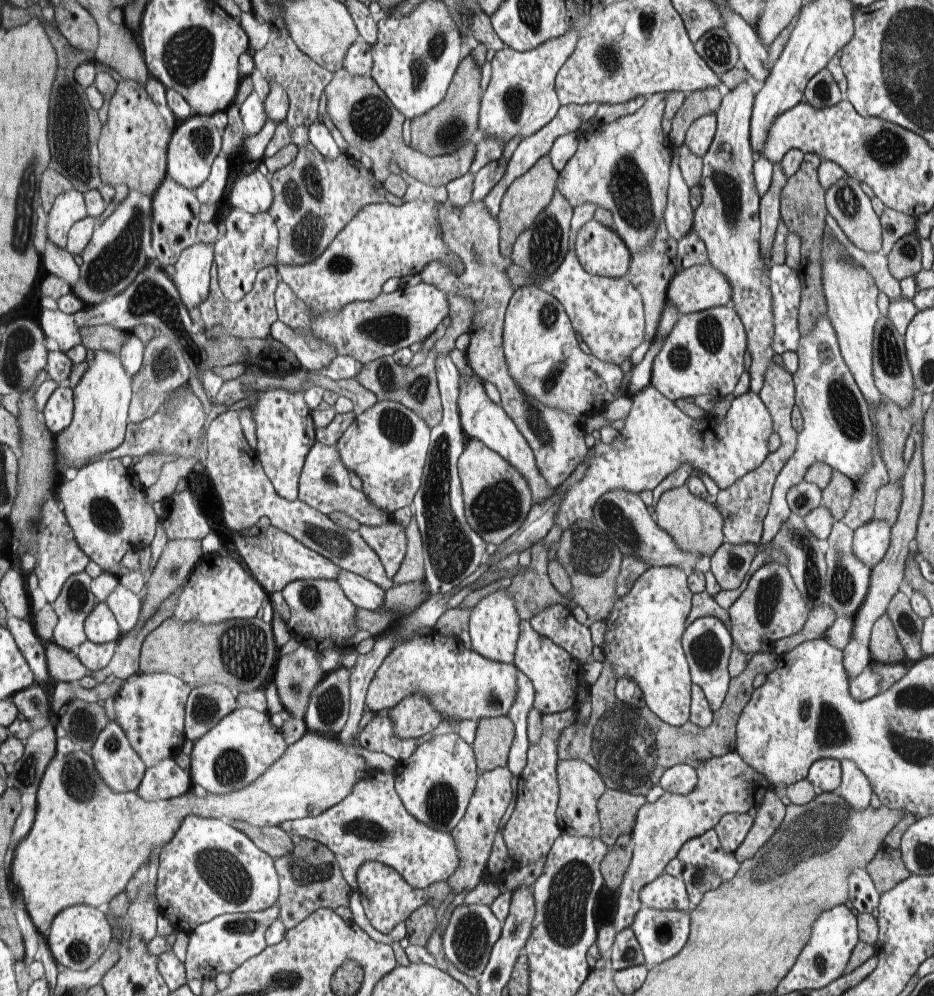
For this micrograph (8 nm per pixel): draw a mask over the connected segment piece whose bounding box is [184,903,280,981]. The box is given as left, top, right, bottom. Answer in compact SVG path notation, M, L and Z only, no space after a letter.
M279 904L266 910L247 913L228 913L196 927L189 932L185 965L188 980L214 980L220 973L232 974L241 964L247 962L267 947L266 932L279 918Z

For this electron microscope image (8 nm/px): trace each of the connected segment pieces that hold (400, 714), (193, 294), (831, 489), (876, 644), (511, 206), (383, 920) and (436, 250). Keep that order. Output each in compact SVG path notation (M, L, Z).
M420 692L406 696L390 712L394 728L396 728L396 738L408 740L408 738L418 738L427 732L436 729L440 722L444 720L428 702L426 696Z
M196 242L180 255L173 282L188 310L202 304L209 294L214 244Z
M834 470L828 486L822 491L821 504L830 510L834 521L842 521L846 516L852 502L852 494L855 493L854 483L842 472Z
M884 613L872 626L869 650L871 658L882 664L896 664L907 662L907 656L898 634L894 630L894 624L890 622L888 614Z
M549 154L542 156L536 161L536 164L527 170L522 176L519 176L504 193L500 212L497 215L497 220L500 222L500 233L502 238L502 253L505 257L513 256L513 247L516 239L535 222L536 216L540 216L548 208L548 204L552 204L552 198L556 194L558 187L559 172L555 165L552 164Z
M364 862L364 866L356 874L356 880L358 880L357 892L360 894L364 912L370 924L382 934L390 934L400 922L408 920L412 912L427 903L429 894L427 889L420 890L412 887L399 872L396 872L396 869L381 862Z
M416 199L398 206L390 202L368 204L320 256L300 266L276 263L279 279L308 304L312 316L340 312L346 304L374 300L391 278L420 274L432 262L442 262L452 272L462 272L462 261L444 244L434 200Z

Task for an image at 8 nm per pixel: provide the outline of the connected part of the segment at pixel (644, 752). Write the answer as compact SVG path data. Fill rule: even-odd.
M774 649L768 652L756 653L740 676L732 677L731 687L728 688L727 698L723 706L713 712L712 724L704 728L698 728L691 720L684 726L673 727L664 720L658 718L647 706L638 710L624 700L616 696L615 686L618 681L616 672L610 664L605 664L598 680L591 686L592 712L588 721L575 721L572 726L563 730L562 738L558 740L561 759L580 759L587 762L604 780L607 789L624 790L639 796L648 796L650 789L659 784L664 772L675 765L687 764L692 768L698 768L704 764L704 760L712 760L730 751L735 750L736 738L738 736L738 720L754 694L752 680L762 672L766 675L772 672L777 665L777 654Z

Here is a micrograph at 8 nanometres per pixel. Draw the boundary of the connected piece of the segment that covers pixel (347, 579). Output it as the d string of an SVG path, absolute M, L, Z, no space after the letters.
M341 569L336 572L336 582L344 591L346 598L362 610L378 611L384 606L384 592L382 587L374 584L371 580L364 578L354 572Z

